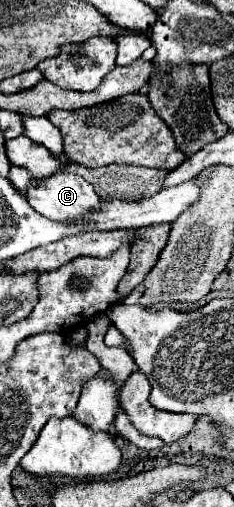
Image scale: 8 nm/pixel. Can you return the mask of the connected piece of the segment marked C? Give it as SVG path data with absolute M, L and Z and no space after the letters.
M59 171L57 175L49 175L47 179L35 179L33 177L31 185L25 191L25 197L37 213L41 213L49 219L59 219L59 221L73 221L75 217L97 209L101 203L93 185L87 183L83 177L69 173L69 171Z

